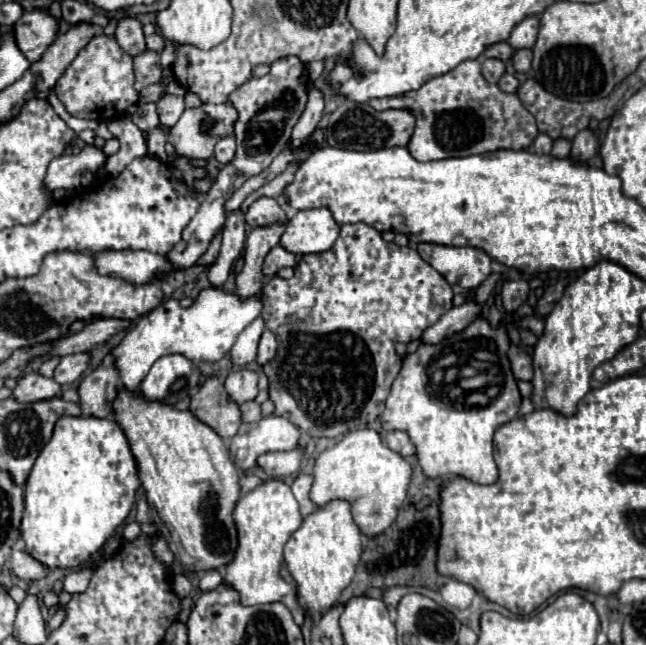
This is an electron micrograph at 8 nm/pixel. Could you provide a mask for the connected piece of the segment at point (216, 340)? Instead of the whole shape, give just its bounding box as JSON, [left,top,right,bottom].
[112,287,262,391]

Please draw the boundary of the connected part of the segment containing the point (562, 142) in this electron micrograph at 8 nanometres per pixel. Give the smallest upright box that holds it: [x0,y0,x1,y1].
[552,139,572,159]

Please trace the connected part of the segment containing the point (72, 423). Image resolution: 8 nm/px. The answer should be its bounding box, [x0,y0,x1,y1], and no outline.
[20,417,140,569]

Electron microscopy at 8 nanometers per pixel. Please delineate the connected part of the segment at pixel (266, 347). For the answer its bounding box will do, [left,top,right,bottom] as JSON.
[256,329,276,365]

